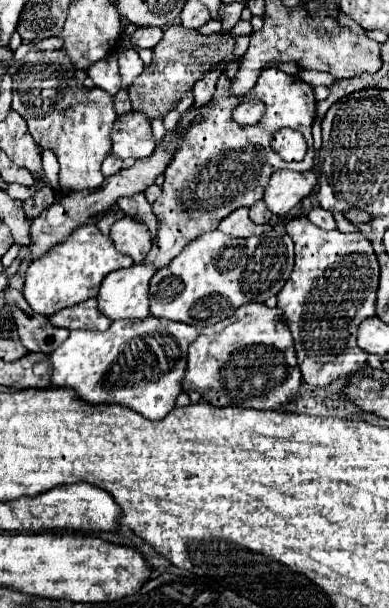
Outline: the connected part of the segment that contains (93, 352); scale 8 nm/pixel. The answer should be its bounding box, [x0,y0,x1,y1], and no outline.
[51,317,199,421]

